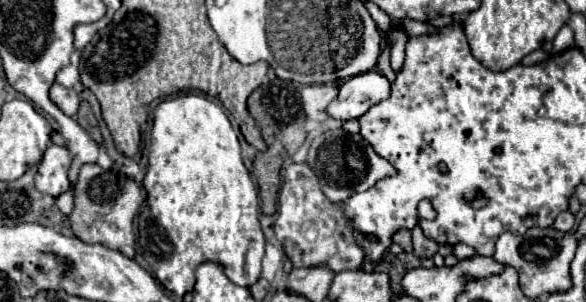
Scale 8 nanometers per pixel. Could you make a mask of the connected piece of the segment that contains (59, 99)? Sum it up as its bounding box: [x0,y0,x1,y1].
[50,82,80,118]

